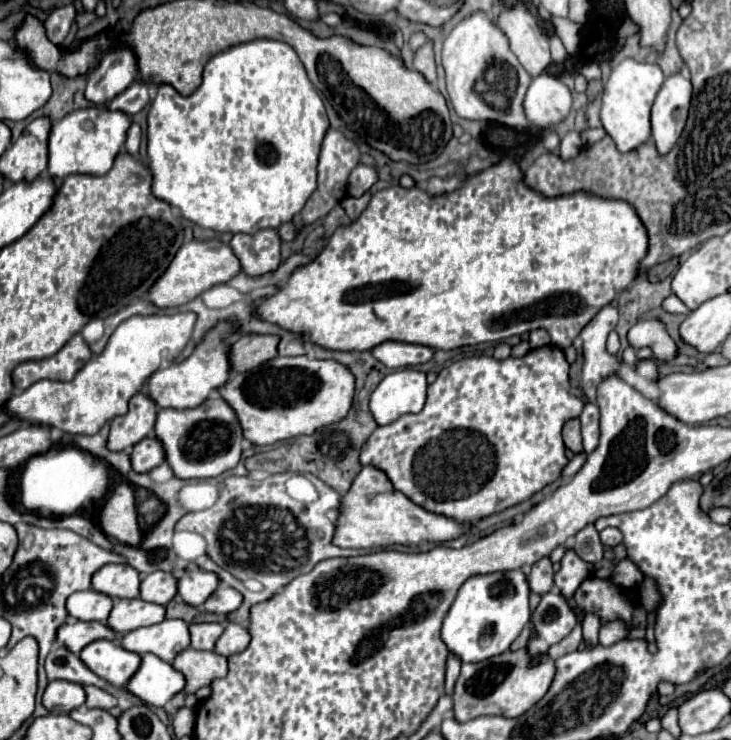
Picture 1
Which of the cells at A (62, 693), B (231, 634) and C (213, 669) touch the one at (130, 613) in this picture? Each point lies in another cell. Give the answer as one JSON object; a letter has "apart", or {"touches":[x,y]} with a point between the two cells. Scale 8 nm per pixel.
{"A":"apart","B":"apart","C":"apart"}

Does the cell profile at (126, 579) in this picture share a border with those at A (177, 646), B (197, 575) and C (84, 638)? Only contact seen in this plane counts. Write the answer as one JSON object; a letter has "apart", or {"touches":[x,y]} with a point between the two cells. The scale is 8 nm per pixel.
{"A":"apart","B":"apart","C":"apart"}

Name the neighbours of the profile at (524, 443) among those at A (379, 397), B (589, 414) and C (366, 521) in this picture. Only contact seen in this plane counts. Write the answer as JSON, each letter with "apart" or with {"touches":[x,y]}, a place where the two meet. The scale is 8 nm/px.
{"A":{"touches":[409,413]},"B":{"touches":[582,409]},"C":{"touches":[412,500]}}

